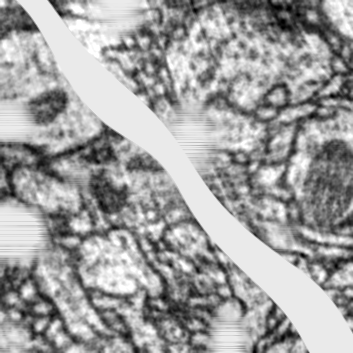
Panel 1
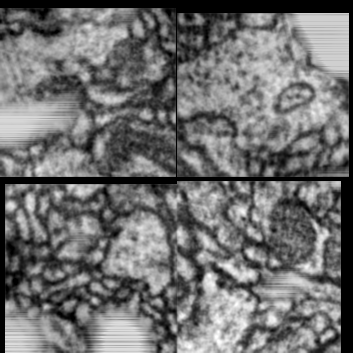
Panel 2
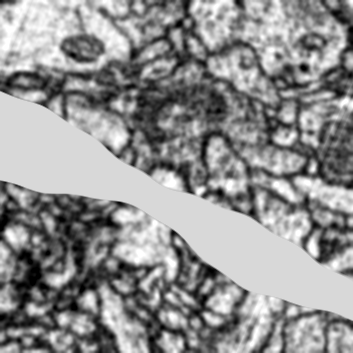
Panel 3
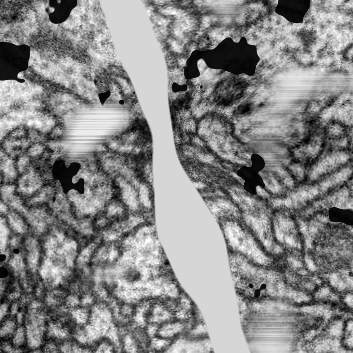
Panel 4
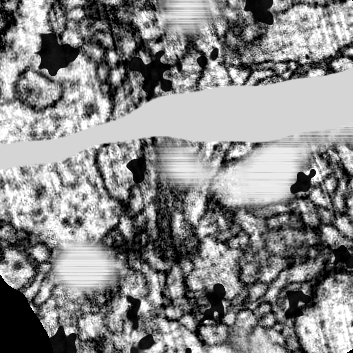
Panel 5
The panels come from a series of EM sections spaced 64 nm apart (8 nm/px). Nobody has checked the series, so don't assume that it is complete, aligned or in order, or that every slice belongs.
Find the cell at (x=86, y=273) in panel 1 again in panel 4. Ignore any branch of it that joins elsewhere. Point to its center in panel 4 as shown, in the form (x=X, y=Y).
(x=135, y=277)

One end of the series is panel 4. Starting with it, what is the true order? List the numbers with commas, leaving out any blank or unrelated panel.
4, 5, 2, 3, 1

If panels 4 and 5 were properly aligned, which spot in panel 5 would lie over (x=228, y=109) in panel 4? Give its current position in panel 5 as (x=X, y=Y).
(x=94, y=169)

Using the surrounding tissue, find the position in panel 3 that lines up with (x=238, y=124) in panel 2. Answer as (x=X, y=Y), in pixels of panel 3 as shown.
(x=263, y=57)

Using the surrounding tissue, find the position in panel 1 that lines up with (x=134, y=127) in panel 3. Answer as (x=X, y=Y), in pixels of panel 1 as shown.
(x=89, y=191)

